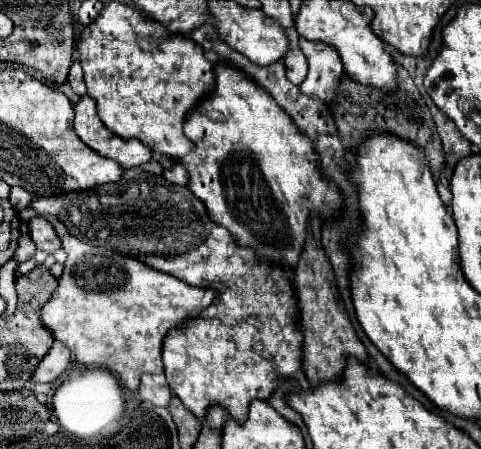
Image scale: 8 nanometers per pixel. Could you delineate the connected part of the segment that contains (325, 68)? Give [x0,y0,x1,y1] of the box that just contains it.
[299,35,344,105]

